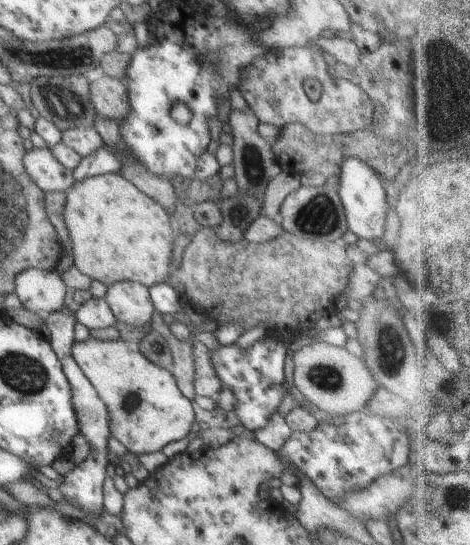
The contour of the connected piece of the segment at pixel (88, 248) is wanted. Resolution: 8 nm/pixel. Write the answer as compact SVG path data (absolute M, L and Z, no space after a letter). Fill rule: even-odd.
M104 173L75 181L65 191L65 196L63 221L72 247L71 255L75 259L74 266L82 274L89 276L92 281L105 284L108 288L117 282L131 281L149 288L172 279L174 239L169 212L152 198L140 192L119 173Z

